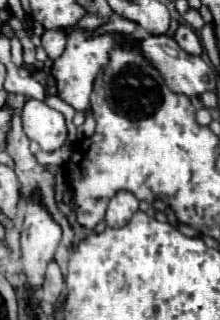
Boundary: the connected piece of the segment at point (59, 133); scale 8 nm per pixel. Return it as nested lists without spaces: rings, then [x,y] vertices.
[[[28,100],[22,108],[22,128],[26,136],[36,142],[42,150],[54,152],[66,140],[64,116],[52,110],[42,100]]]

